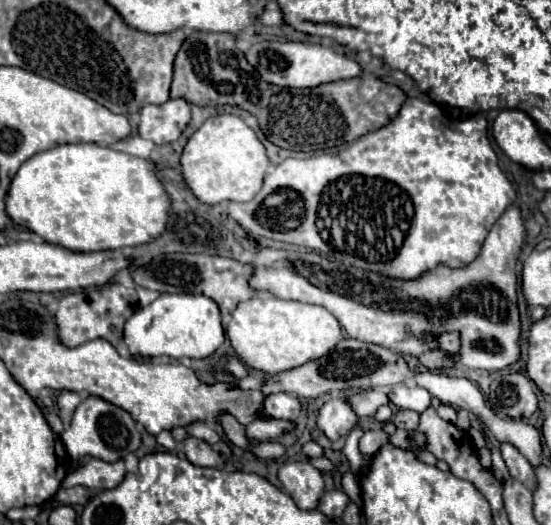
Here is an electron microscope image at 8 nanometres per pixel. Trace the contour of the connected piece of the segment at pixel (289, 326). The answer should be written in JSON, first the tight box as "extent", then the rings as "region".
{"extent":[226,297,342,375],"region":[[[252,297],[242,301],[232,313],[226,335],[244,365],[268,375],[276,375],[320,359],[342,339],[336,317],[324,307],[278,297]]]}

